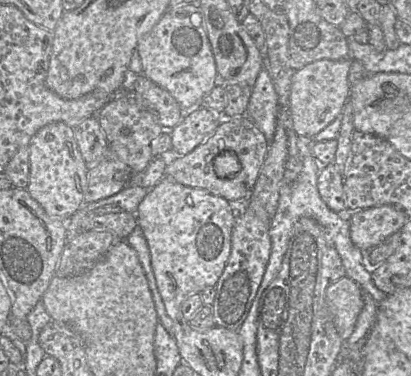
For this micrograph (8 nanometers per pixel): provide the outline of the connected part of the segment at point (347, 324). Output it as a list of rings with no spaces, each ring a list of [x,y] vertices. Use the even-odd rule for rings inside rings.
[[[345,275],[327,287],[326,300],[336,329],[345,341],[353,333],[364,307],[363,290],[357,282]]]

